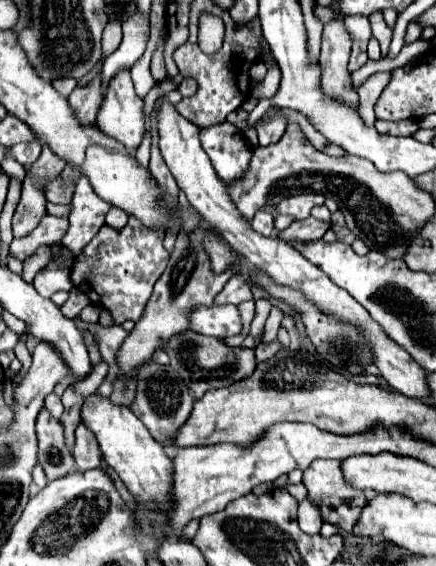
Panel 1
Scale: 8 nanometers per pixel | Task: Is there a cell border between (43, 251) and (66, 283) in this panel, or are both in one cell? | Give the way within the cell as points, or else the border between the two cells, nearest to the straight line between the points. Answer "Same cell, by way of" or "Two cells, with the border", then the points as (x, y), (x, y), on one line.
Two cells, with the border (33, 283), (36, 274), (40, 270), (42, 270), (44, 266), (47, 266), (49, 264), (49, 261), (52, 259)

